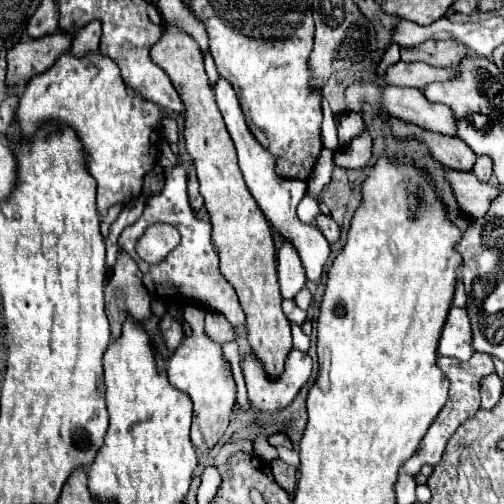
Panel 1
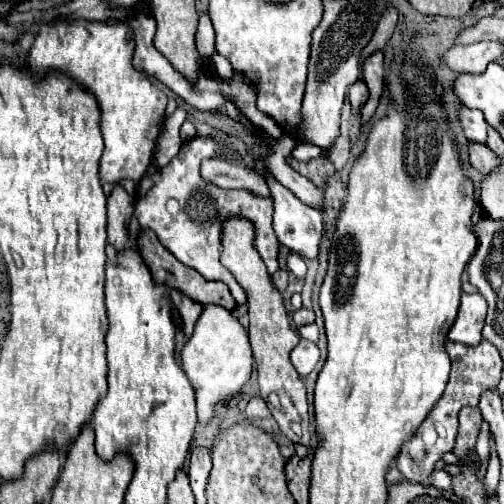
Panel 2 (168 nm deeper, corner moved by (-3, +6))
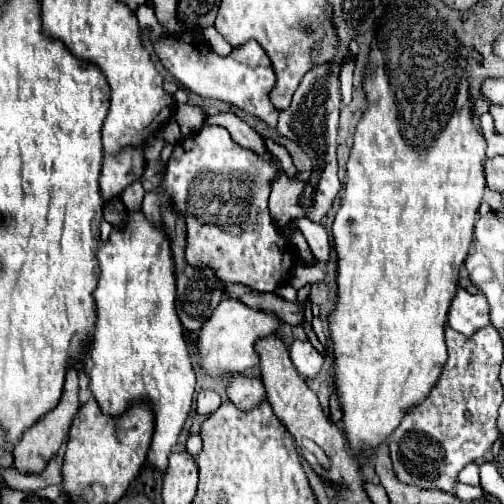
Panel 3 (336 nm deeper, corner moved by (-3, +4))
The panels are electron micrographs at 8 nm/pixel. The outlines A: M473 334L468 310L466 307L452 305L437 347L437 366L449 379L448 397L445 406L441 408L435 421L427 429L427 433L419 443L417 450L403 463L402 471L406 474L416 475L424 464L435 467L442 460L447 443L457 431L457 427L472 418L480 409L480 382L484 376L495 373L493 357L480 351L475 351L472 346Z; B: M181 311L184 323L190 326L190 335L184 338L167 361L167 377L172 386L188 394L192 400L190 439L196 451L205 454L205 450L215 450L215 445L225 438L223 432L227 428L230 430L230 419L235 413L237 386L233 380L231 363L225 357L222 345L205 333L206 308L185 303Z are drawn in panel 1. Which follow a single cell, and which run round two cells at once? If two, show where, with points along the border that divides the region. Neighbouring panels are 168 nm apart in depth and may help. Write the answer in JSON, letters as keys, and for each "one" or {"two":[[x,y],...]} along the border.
{"A":{"two":[[475,352],[466,360],[446,355],[438,357]]},"B":"one"}

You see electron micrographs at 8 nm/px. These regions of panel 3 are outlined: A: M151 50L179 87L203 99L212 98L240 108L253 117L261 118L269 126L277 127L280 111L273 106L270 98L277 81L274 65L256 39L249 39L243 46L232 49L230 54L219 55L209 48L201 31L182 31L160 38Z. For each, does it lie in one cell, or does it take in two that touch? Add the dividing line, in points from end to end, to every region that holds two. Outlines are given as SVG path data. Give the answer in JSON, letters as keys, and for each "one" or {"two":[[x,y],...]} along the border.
{"A":"one"}

